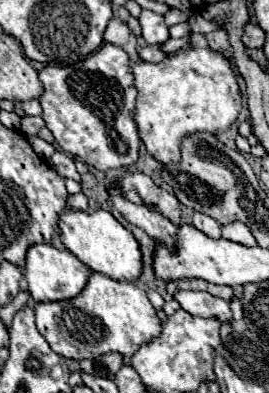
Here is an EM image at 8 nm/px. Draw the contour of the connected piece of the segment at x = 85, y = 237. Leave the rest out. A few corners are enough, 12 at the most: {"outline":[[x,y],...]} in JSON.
{"outline":[[65,208],[63,246],[113,280],[141,274],[137,240],[107,210]]}

